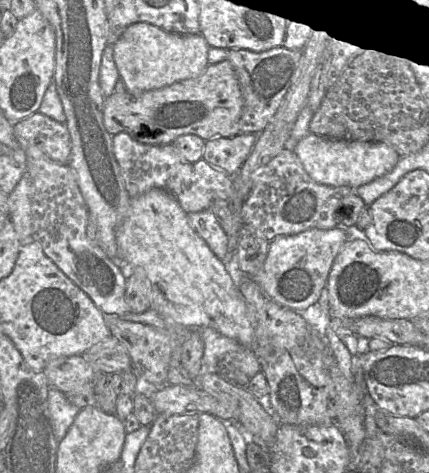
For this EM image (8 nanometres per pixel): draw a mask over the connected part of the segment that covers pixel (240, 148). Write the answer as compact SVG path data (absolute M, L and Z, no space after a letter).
M244 133L206 140L203 159L229 175L236 175L251 153L258 135Z

